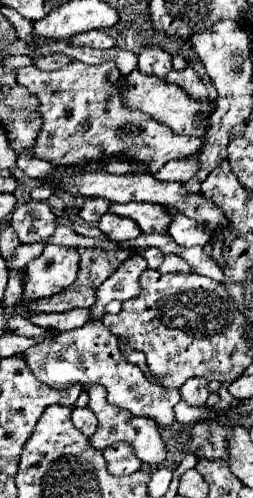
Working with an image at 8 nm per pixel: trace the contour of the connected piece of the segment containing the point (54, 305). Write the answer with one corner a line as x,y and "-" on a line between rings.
79,247
77,251
81,255
77,281
71,287
67,287
65,291
57,293
49,299
41,299
41,301
33,303
31,307
35,311
63,313
63,311
69,311
75,307
93,307
97,287
105,279
109,279
109,275
112,275
119,265
131,255
129,249
103,251
99,247

